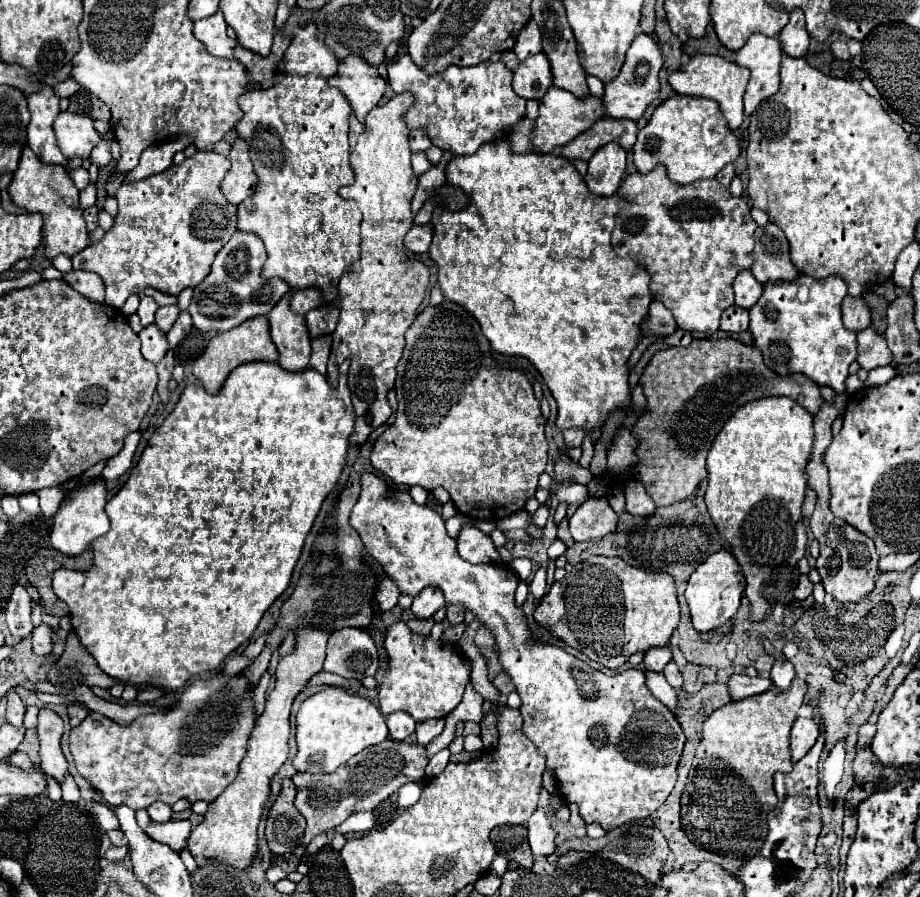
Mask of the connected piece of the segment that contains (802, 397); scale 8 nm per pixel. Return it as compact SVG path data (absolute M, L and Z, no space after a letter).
M719 338L719 340L693 340L687 348L667 348L653 354L649 364L643 370L643 376L639 380L639 386L643 388L647 408L635 422L631 434L637 440L637 464L633 464L629 470L615 474L605 472L603 484L607 488L607 494L613 490L621 490L631 482L633 478L639 480L649 498L655 502L657 508L669 508L673 504L679 504L687 500L701 480L707 478L707 452L715 440L715 436L721 432L723 424L749 400L765 398L765 396L787 396L795 402L799 402L803 408L807 408L811 414L815 414L823 402L819 394L819 386L813 384L803 374L791 374L791 376L779 376L777 372L769 370L761 358L761 352L753 346L745 346L739 340L733 338Z

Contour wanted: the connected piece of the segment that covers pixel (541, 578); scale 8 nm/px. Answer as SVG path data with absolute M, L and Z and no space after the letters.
M548 563L540 567L529 584L529 591L537 600L540 600L547 591L547 567Z

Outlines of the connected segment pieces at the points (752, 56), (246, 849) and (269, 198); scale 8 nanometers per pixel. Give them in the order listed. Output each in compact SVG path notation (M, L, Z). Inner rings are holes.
M753 34L737 52L735 62L751 70L751 80L745 92L745 114L749 116L763 98L779 90L781 46L777 38Z
M307 630L297 634L297 648L293 654L285 656L277 666L277 682L275 690L267 698L265 712L255 722L255 730L251 732L247 754L239 764L239 774L235 782L225 788L223 794L209 804L205 820L191 832L187 840L187 850L193 854L197 864L205 864L205 860L215 858L221 862L229 862L237 868L249 866L257 850L257 824L263 812L263 804L269 796L269 780L279 770L279 766L287 760L287 740L289 740L289 710L293 698L305 688L305 682L321 672L325 660L325 644L329 634L321 634L319 630Z
M295 6L287 22L279 28L279 34L289 36L289 48L281 60L281 83L270 88L249 90L239 98L243 118L235 124L235 132L237 138L245 140L251 150L251 162L259 184L255 194L237 208L237 228L255 232L265 242L267 262L261 272L264 278L279 276L295 290L317 286L325 294L323 304L327 304L337 298L339 278L345 274L349 264L359 258L361 210L355 200L343 200L339 196L341 186L355 182L355 172L349 162L351 108L345 98L341 98L341 92L327 84L327 80L337 74L339 62L327 50L325 36L313 22L317 12L319 10L303 10Z

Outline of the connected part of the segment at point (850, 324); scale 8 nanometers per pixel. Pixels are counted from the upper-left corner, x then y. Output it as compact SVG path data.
M845 298L843 304L843 324L851 332L861 332L871 324L871 314L863 298Z

